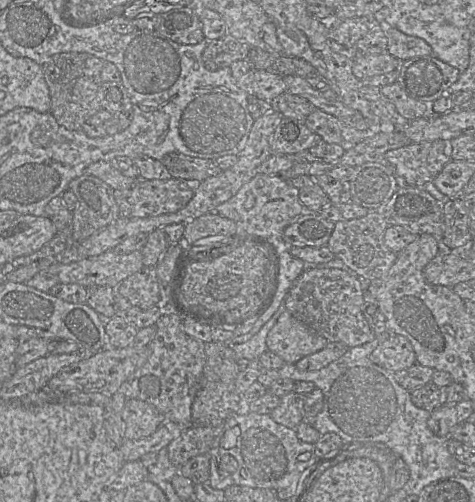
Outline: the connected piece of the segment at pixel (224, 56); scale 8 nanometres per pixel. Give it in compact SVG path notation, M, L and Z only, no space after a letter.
M227 33L217 39L206 41L202 62L209 69L229 67L235 60L246 59L250 48Z

